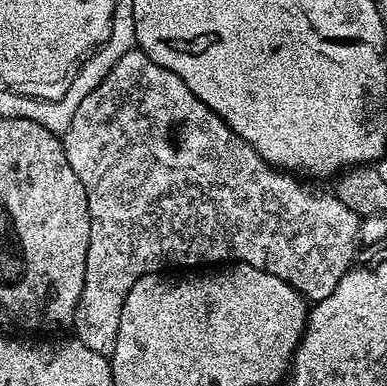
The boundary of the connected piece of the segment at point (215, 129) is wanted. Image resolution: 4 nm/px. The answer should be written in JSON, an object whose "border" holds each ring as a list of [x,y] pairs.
{"border":[[[136,48],[125,52],[125,56],[121,56],[117,64],[113,64],[113,72],[109,72],[109,76],[105,76],[105,80],[101,80],[101,84],[97,84],[97,88],[93,88],[93,92],[89,92],[85,100],[81,100],[81,105],[73,115],[69,128],[61,137],[65,156],[69,156],[69,165],[72,166],[73,172],[77,172],[77,180],[85,184],[85,196],[89,200],[91,217],[89,252],[85,256],[85,284],[75,313],[73,334],[78,342],[85,344],[85,348],[93,348],[93,352],[110,356],[113,348],[117,348],[117,324],[121,324],[121,304],[125,304],[125,296],[129,296],[129,288],[133,288],[133,284],[137,284],[137,280],[141,280],[147,274],[171,272],[174,271],[171,270],[174,266],[199,268],[202,267],[199,266],[202,262],[211,262],[207,264],[244,262],[253,268],[261,268],[273,276],[281,276],[285,284],[289,284],[297,293],[303,295],[308,303],[314,304],[325,300],[325,296],[329,296],[329,292],[333,292],[333,288],[341,284],[341,276],[345,276],[356,261],[355,246],[360,245],[361,218],[359,216],[341,204],[334,193],[318,194],[315,190],[306,190],[302,186],[304,183],[296,175],[270,166],[244,138],[237,136],[237,132],[233,132],[233,128],[225,124],[225,120],[221,120],[221,116],[217,116],[217,112],[201,104],[201,100],[197,100],[197,96],[193,96],[193,92],[185,88],[185,80],[181,80],[181,76],[169,72],[169,68],[161,68],[161,64],[153,64],[153,60],[149,60],[144,50]]]}

